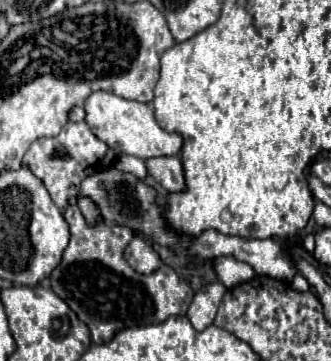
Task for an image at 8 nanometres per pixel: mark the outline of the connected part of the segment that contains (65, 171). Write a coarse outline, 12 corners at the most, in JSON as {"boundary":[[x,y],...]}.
{"boundary":[[86,122],[36,140],[24,164],[64,210],[116,154]]}

